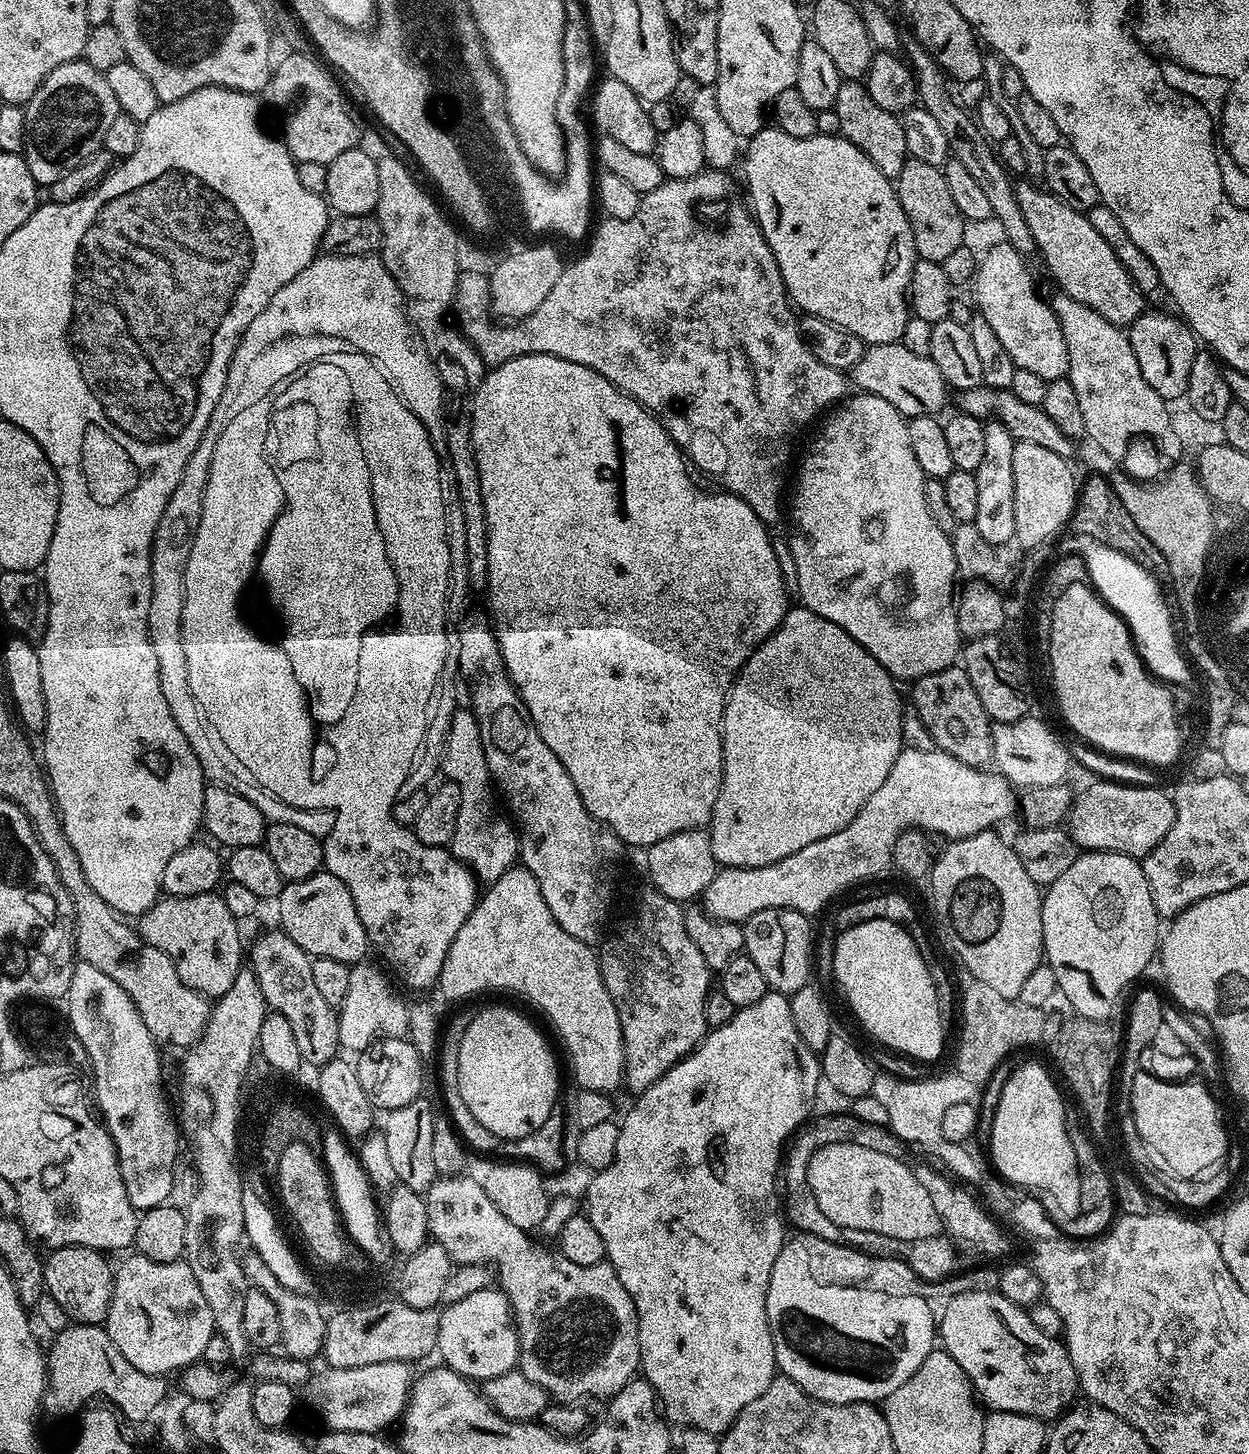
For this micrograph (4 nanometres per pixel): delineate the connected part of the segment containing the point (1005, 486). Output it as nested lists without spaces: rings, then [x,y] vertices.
[[[991,419],[984,425],[986,430],[986,458],[982,458],[978,470],[978,514],[974,523],[986,542],[997,546],[1012,544],[1014,530],[1014,446],[1016,441],[1010,430],[1000,421]]]

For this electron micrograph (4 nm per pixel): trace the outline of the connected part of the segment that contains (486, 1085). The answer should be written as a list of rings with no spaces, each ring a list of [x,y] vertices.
[[[484,1008],[471,1021],[465,1023],[464,1033],[460,1035],[460,1045],[458,1046],[458,1090],[462,1102],[466,1102],[470,1114],[474,1114],[474,1118],[478,1118],[478,1122],[482,1122],[482,1126],[486,1126],[486,1130],[490,1130],[490,1134],[499,1138],[501,1141],[517,1140],[518,1138],[526,1138],[526,1134],[534,1134],[534,1130],[538,1130],[538,1126],[542,1126],[542,1122],[546,1122],[546,1118],[550,1118],[550,1110],[558,1107],[556,1095],[560,1092],[560,1072],[556,1069],[556,1056],[552,1053],[550,1045],[544,1041],[544,1036],[523,1016],[520,1012],[515,1012],[512,1008]]]

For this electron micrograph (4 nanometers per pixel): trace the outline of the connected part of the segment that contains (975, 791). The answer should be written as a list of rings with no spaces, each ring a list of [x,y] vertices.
[[[904,748],[898,754],[890,774],[886,774],[886,782],[870,794],[866,806],[858,810],[854,822],[838,834],[830,834],[830,838],[822,838],[818,842],[810,842],[810,846],[802,846],[798,854],[790,854],[790,858],[782,858],[770,866],[757,868],[720,868],[710,882],[710,886],[702,897],[702,907],[708,915],[716,920],[735,920],[743,922],[762,910],[771,908],[789,908],[795,912],[813,914],[820,912],[843,888],[856,884],[859,880],[868,880],[871,876],[880,876],[889,871],[892,862],[894,842],[904,832],[919,830],[925,834],[941,832],[949,841],[961,840],[979,832],[987,832],[997,827],[999,820],[1008,820],[1018,812],[1018,792],[1008,783],[999,771],[971,768],[958,758],[939,750],[914,750]]]

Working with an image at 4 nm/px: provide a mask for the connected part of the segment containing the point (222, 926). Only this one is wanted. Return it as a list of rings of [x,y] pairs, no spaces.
[[[212,892],[197,896],[165,895],[138,920],[140,939],[150,942],[150,946],[158,946],[158,950],[174,962],[178,978],[209,998],[226,994],[242,969],[239,927],[236,917],[226,910],[223,895]]]

